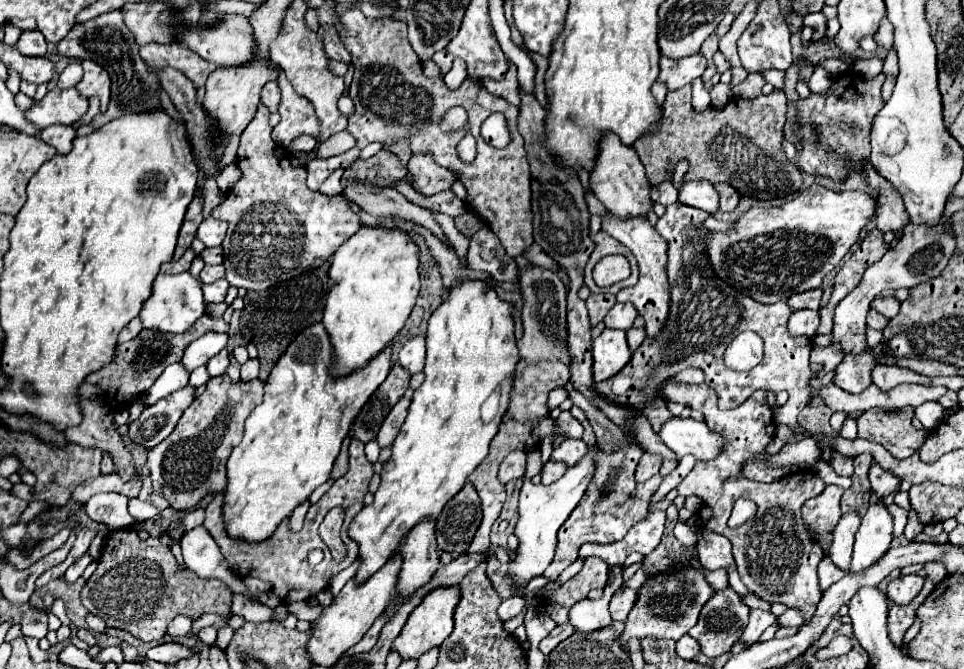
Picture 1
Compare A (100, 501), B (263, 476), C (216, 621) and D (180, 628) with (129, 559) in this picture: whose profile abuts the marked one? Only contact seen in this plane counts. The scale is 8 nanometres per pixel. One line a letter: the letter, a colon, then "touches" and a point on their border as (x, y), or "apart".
A: touches (120, 530)
B: apart
C: touches (212, 613)
D: touches (175, 617)

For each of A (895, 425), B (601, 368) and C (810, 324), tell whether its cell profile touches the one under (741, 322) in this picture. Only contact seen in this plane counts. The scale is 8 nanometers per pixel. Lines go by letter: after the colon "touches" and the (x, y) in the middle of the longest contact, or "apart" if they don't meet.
A: touches (877, 406)
B: touches (617, 373)
C: touches (793, 335)

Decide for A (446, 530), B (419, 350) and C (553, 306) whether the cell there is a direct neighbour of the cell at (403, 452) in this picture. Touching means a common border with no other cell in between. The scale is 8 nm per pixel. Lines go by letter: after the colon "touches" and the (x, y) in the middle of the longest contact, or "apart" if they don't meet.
A: touches (440, 513)
B: touches (426, 353)
C: touches (504, 412)

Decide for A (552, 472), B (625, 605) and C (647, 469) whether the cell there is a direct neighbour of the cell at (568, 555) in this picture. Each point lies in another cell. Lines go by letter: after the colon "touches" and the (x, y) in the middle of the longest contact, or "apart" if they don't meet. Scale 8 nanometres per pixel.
A: apart
B: apart
C: touches (635, 471)

